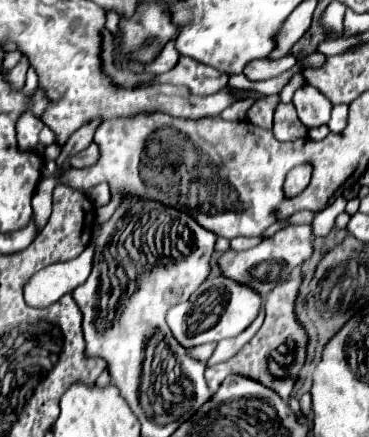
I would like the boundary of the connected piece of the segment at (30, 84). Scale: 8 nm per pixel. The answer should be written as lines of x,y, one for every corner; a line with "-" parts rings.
30,66
26,74
25,88
23,88
23,94
27,96
27,100
29,100
29,102
31,102
31,98
33,98
33,94
35,94
35,90
37,90
37,87
37,74
35,74
34,68

